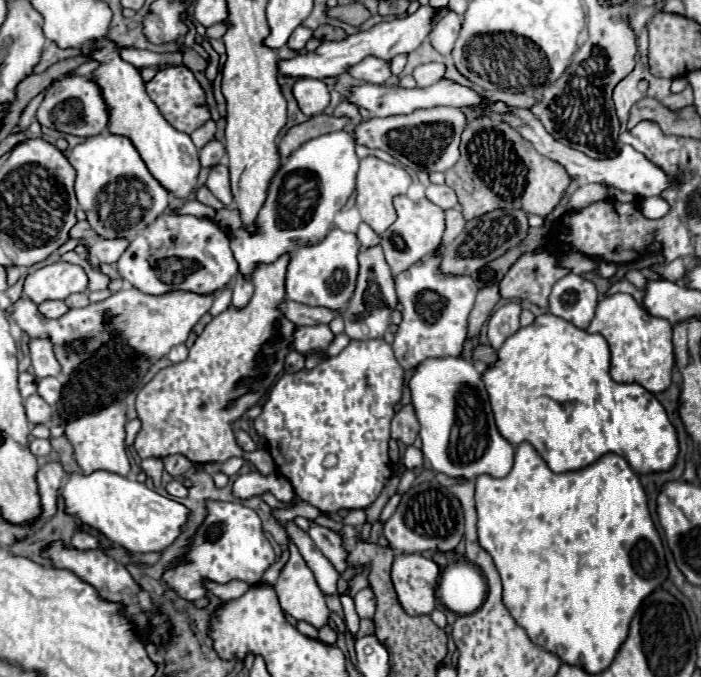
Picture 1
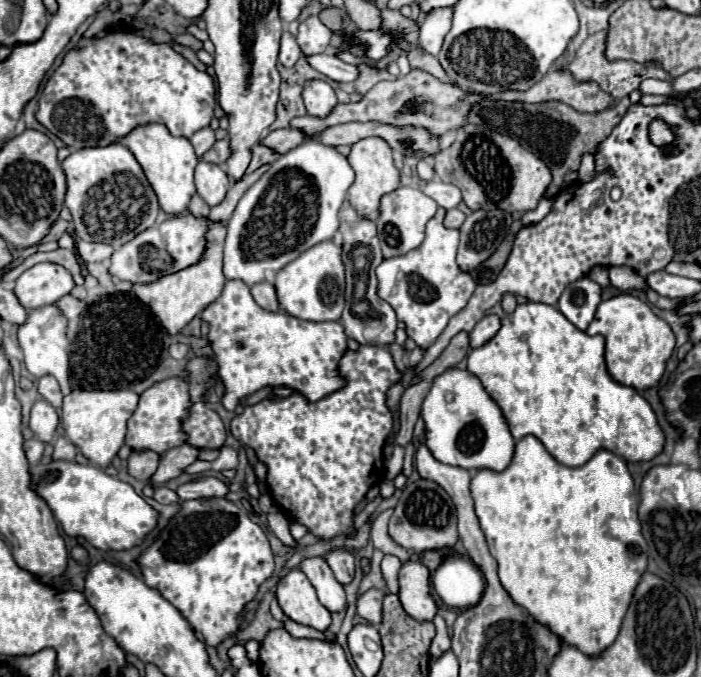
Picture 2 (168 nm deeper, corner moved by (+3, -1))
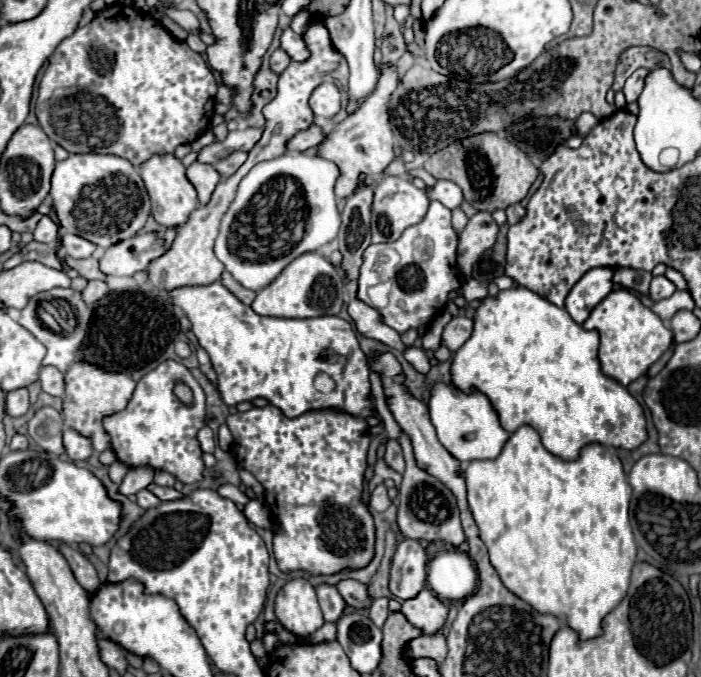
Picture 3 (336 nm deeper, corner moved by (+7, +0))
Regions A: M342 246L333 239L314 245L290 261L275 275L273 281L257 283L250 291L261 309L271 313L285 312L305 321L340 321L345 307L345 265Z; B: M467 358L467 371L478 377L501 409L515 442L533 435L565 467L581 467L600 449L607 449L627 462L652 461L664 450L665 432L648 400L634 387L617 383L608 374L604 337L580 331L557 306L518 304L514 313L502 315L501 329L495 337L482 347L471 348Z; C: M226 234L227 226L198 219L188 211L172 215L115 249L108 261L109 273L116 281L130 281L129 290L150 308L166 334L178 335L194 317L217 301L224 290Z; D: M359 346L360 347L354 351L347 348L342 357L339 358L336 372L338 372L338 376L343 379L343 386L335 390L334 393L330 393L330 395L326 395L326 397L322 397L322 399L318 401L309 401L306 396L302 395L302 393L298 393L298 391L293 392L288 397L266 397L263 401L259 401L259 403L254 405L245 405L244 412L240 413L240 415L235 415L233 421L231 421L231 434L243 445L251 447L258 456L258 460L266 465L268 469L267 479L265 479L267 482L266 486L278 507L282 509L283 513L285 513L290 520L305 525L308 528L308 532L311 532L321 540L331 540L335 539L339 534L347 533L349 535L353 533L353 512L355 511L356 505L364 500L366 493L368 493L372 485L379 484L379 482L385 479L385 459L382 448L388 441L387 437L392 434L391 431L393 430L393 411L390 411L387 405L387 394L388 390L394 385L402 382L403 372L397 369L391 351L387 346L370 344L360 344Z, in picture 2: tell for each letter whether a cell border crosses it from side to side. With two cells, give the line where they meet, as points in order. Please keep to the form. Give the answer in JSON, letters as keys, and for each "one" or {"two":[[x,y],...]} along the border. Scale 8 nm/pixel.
{"A":{"two":[[272,281],[271,283],[277,294],[277,300],[283,311]]},"B":"one","C":{"two":[[209,222],[205,234],[204,254],[196,264],[162,276],[152,283],[130,285]]},"D":"one"}

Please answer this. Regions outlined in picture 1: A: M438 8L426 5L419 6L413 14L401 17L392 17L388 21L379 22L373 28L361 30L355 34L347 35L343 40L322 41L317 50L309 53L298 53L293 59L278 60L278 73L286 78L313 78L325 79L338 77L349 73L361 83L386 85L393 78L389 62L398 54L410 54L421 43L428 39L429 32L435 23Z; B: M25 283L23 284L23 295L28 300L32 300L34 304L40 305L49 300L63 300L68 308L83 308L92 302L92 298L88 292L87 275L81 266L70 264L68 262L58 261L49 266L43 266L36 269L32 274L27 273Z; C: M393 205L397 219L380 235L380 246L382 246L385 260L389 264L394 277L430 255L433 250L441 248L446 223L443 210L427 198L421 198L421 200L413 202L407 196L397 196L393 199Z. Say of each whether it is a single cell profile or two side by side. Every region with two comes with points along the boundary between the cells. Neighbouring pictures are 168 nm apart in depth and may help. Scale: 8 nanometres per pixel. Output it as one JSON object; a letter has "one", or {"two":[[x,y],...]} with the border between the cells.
{"A":{"two":[[388,63],[384,59],[369,55],[361,61],[354,63],[347,70],[348,72]]},"B":{"two":[[87,292],[73,292],[63,300]]},"C":"one"}

